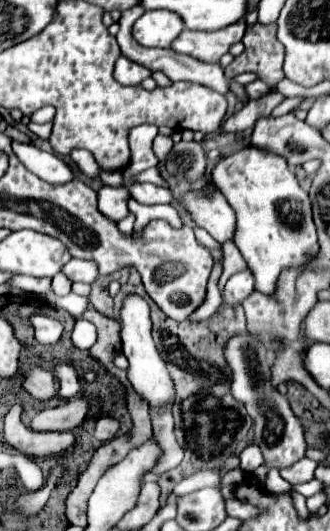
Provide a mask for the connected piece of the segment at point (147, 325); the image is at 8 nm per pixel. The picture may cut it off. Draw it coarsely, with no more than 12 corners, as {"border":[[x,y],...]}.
{"border":[[128,295],[120,309],[128,381],[166,411],[174,381],[150,329],[148,303]]}

